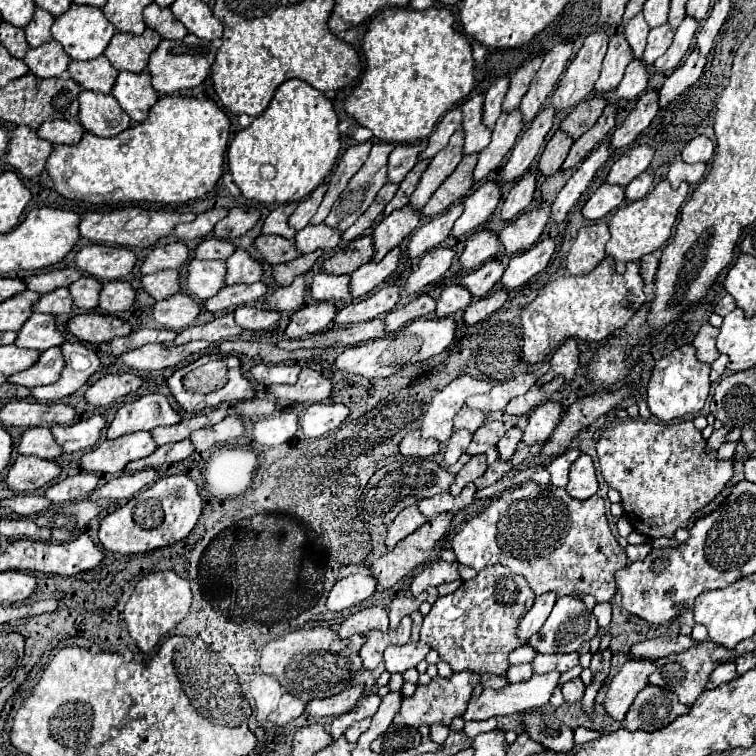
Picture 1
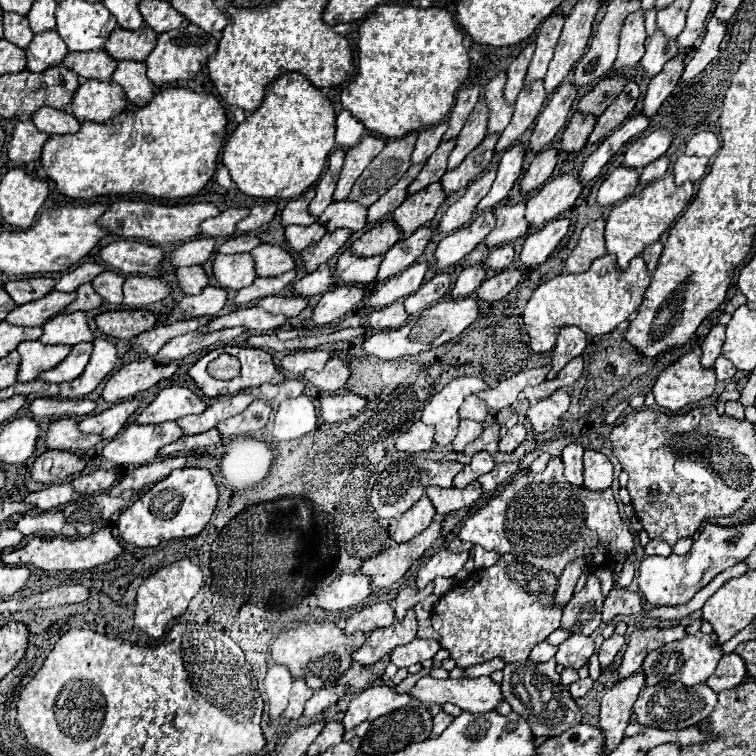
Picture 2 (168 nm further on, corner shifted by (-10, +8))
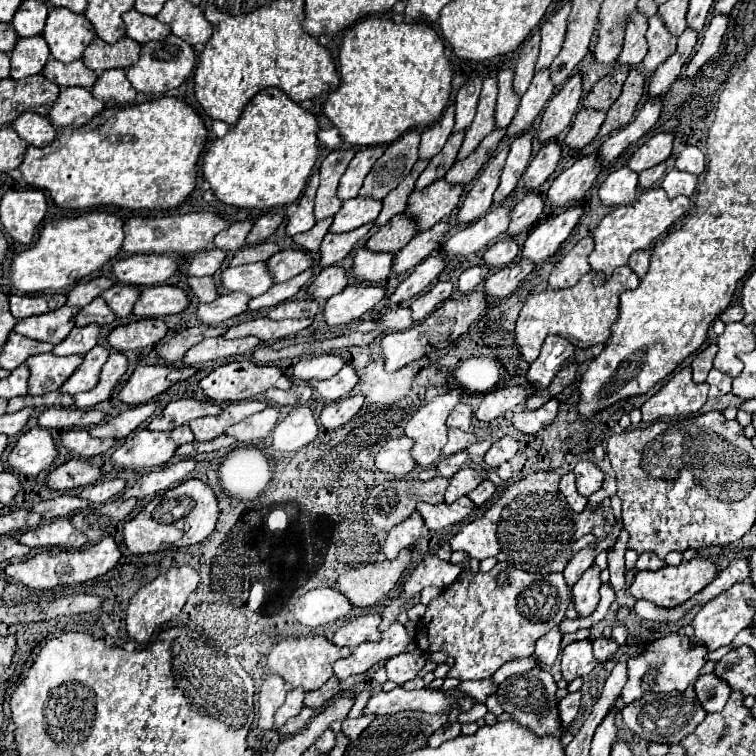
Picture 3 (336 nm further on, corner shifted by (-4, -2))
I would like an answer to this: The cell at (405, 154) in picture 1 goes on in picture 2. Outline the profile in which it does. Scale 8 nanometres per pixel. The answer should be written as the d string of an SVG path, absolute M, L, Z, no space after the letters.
M440 122L428 130L422 130L418 134L418 140L416 140L416 146L414 146L414 152L410 156L410 162L412 164L424 164L430 154L438 148L440 140L442 140L442 134L448 130L448 122Z

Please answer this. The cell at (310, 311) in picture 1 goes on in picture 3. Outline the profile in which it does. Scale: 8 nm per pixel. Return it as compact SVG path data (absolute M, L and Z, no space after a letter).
M352 284L342 294L336 294L326 302L324 318L328 326L358 320L364 312L374 308L386 296L386 292L386 284Z

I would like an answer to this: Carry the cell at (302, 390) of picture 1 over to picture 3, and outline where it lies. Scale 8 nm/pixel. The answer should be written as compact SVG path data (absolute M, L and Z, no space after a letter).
M344 366L334 378L328 378L328 380L314 380L310 382L312 388L326 400L342 400L346 398L354 386L358 384L358 374L354 372L352 366Z

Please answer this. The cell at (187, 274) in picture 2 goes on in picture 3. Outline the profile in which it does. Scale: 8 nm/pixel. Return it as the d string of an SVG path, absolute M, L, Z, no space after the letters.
M202 276L202 278L188 278L188 284L192 288L192 292L196 294L196 298L200 302L214 302L218 298L216 292L216 284L212 276Z

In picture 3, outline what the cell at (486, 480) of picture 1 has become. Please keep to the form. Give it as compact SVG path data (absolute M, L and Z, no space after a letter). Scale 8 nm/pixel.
M484 480L484 482L480 482L478 488L474 488L472 492L468 492L466 496L468 496L474 504L482 504L482 502L486 502L486 500L494 494L494 490L496 490L496 486L494 486L490 480Z

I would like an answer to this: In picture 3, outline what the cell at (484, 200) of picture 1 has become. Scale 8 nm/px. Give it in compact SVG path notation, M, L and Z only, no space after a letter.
M528 130L524 134L520 134L512 144L510 144L510 154L506 160L506 166L502 170L502 178L498 184L498 190L494 194L494 202L500 204L514 188L516 182L520 180L522 172L526 170L530 158L532 158L532 138L534 138L534 130Z

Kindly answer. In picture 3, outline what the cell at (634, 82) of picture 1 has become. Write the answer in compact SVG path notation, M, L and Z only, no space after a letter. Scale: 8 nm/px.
M654 14L650 18L650 28L646 32L646 40L648 40L650 52L644 58L644 62L642 62L642 70L646 74L652 74L658 68L658 64L662 64L668 56L674 54L676 36L670 34L670 30L664 24L664 20L658 14Z

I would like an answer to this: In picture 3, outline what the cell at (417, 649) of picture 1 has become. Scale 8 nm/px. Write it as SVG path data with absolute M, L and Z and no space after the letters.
M408 652L408 654L398 654L394 658L390 658L386 662L386 672L388 672L388 680L396 682L398 686L406 684L408 680L416 678L418 670L424 666L424 656L422 652Z

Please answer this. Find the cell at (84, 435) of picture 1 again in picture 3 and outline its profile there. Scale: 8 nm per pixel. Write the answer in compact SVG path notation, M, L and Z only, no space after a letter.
M146 402L146 404L140 404L140 406L128 408L126 412L122 412L116 418L112 418L110 422L98 424L98 426L90 428L90 434L96 436L96 438L110 436L110 438L124 440L134 430L138 430L140 424L144 424L148 418L152 418L156 414L156 410L158 410L158 404L156 402Z

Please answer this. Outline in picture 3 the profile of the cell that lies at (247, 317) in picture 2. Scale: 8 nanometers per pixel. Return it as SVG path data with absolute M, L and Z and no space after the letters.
M256 318L238 326L228 328L224 338L242 338L242 336L258 336L264 342L268 340L282 340L288 336L298 334L300 330L308 328L314 322L314 318L304 318L304 320L280 320L274 322L270 318Z

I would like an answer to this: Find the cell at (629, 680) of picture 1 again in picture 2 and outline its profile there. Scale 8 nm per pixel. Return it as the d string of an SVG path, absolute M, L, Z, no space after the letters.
M636 672L624 680L618 680L602 700L602 710L600 710L600 728L604 728L608 746L620 744L624 738L624 728L630 722L630 712L632 704L636 702L636 696L640 688L644 688L644 674Z

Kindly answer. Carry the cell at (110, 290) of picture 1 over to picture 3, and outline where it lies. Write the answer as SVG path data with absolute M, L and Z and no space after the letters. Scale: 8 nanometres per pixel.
M156 286L144 288L138 302L134 304L136 318L158 318L168 314L180 314L190 306L190 298L182 288Z

